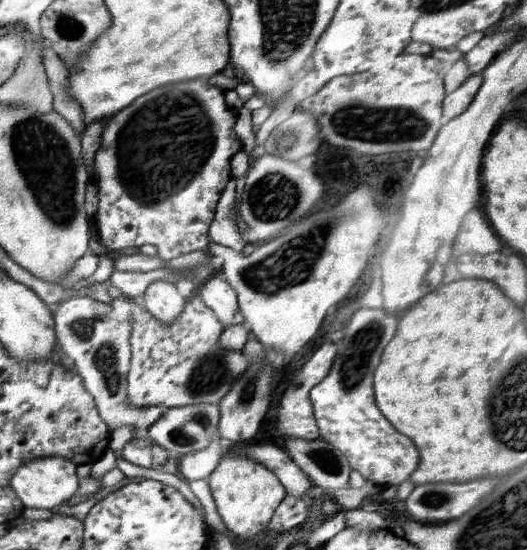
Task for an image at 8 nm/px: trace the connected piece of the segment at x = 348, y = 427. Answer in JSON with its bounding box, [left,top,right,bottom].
[310,308,417,486]

